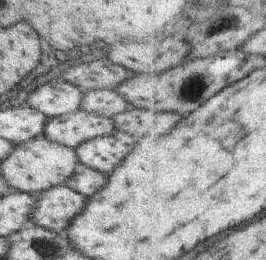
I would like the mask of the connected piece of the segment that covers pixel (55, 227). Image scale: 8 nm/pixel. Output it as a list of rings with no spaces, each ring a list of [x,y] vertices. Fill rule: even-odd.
[[[58,185],[39,193],[30,223],[57,233],[66,232],[68,224],[84,210],[88,198],[68,185]]]

